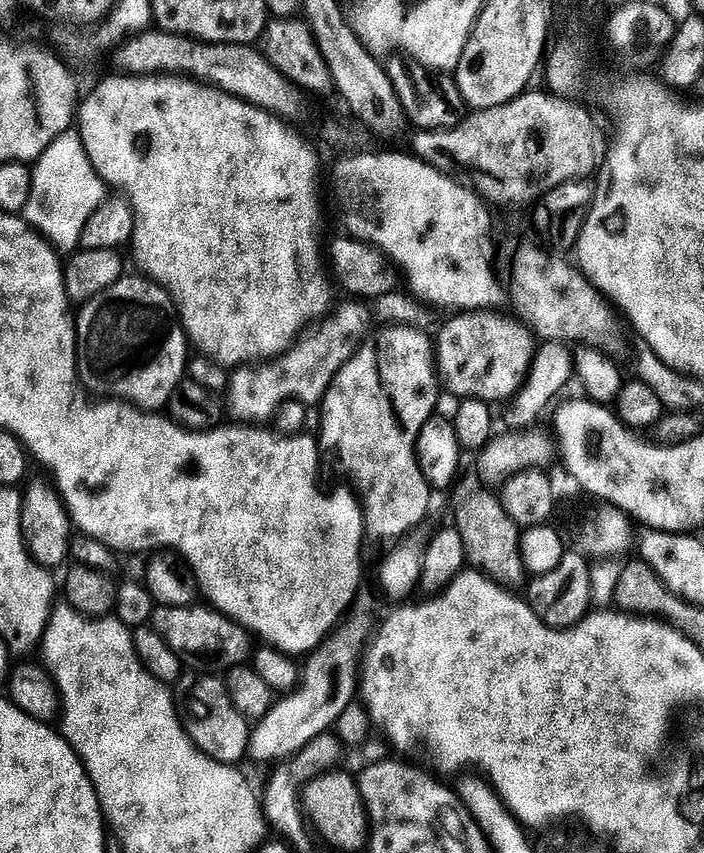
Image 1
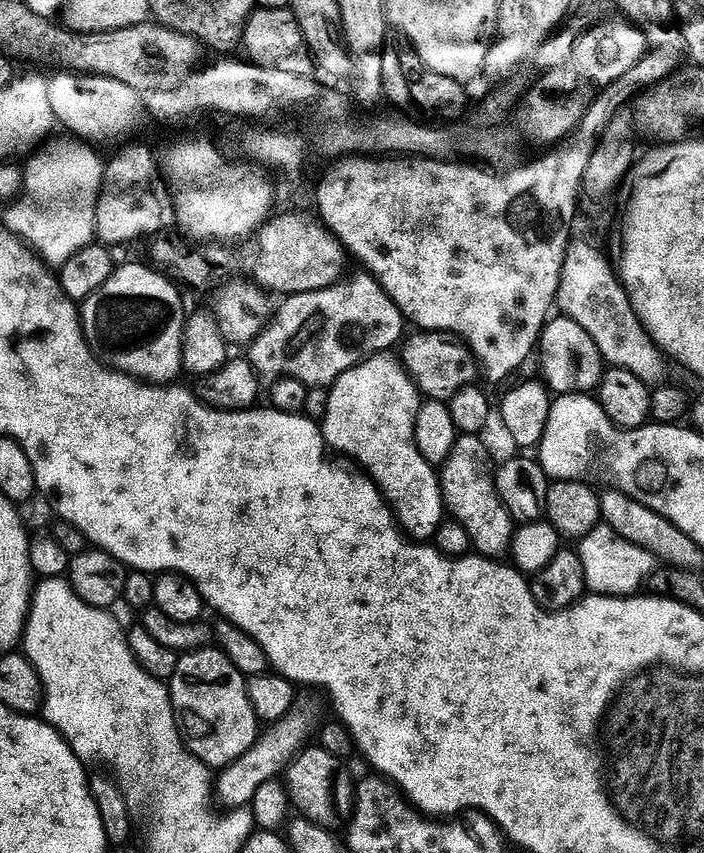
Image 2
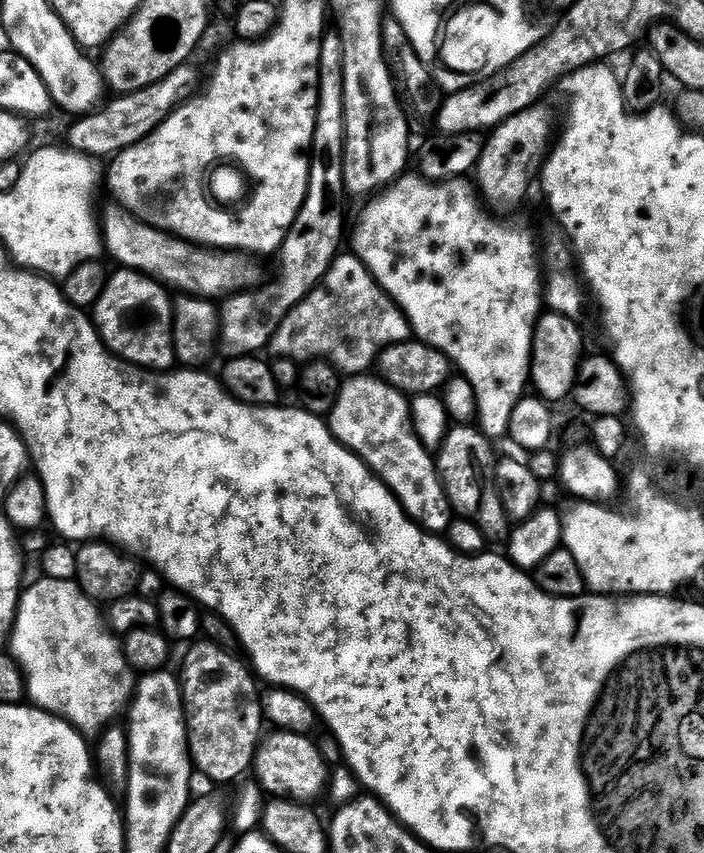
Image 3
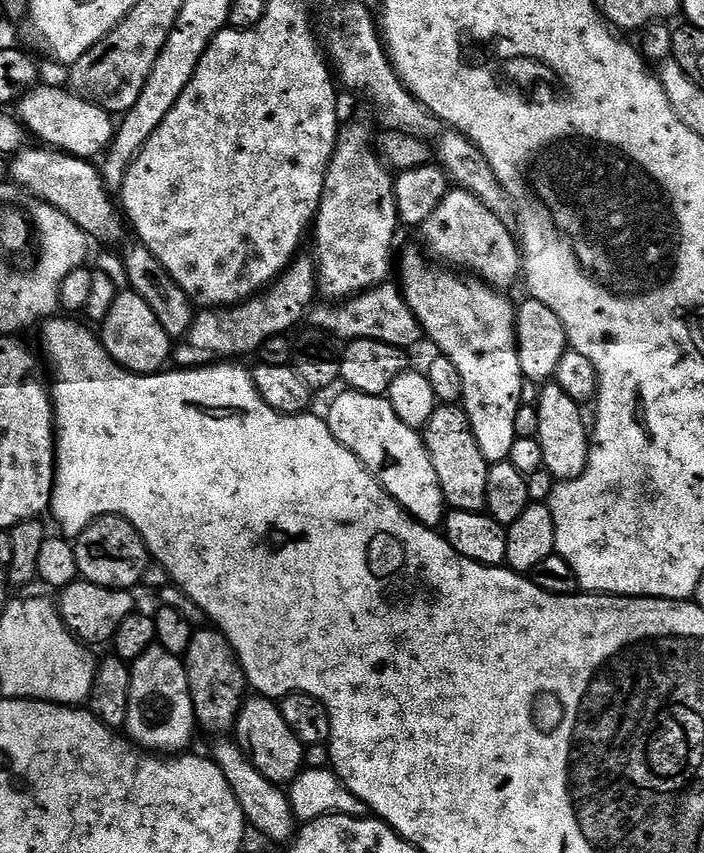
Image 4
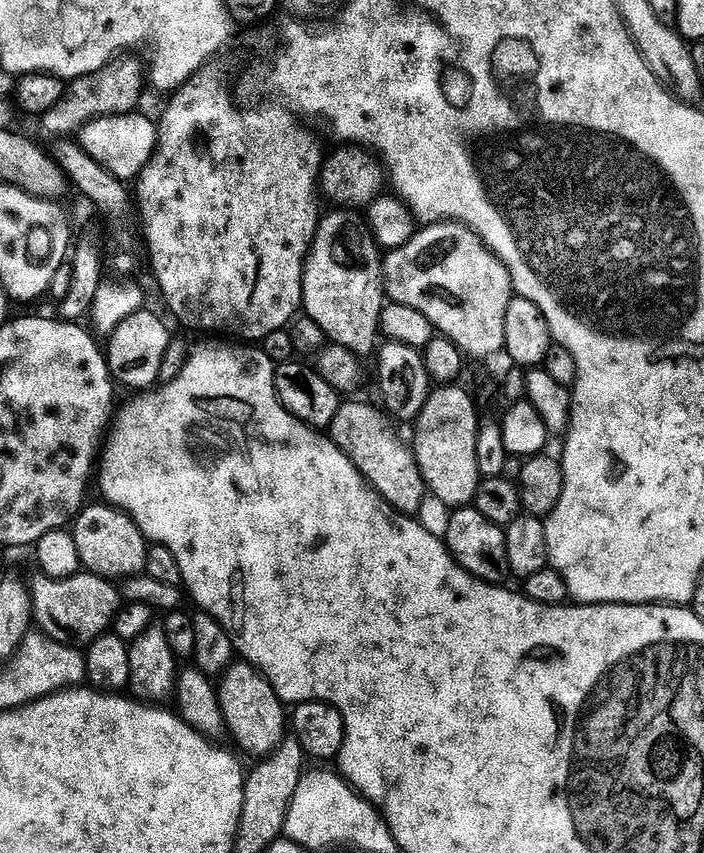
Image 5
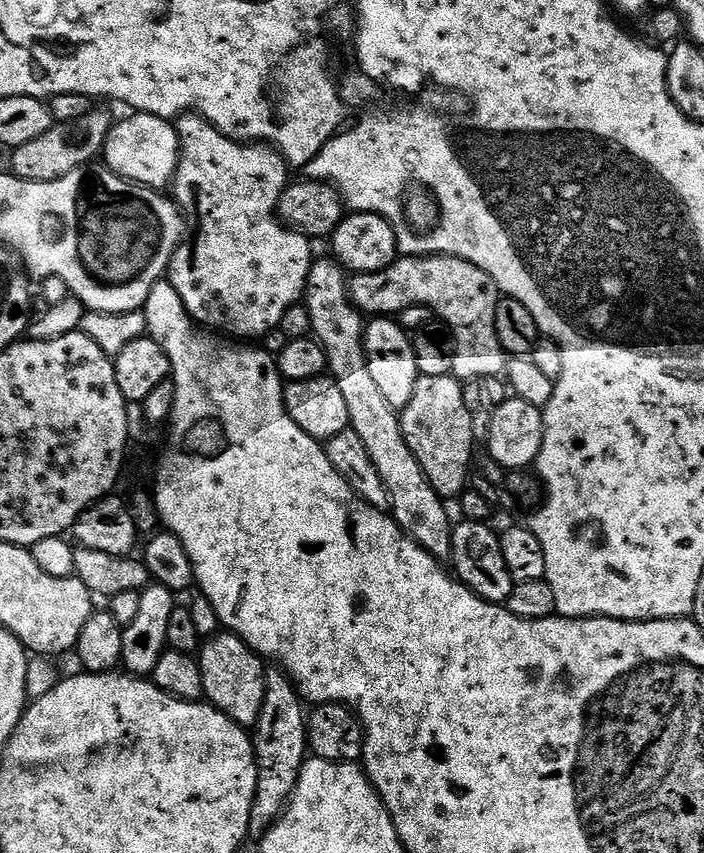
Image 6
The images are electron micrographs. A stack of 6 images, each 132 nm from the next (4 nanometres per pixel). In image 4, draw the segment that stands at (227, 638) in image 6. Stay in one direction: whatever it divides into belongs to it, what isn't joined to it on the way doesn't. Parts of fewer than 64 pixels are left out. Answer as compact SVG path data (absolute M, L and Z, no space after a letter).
M259 694L245 699L234 732L238 737L240 749L270 783L277 786L291 785L304 771L306 745L294 734L294 730L290 730L290 726L286 726L286 718L282 718L280 705L275 699Z

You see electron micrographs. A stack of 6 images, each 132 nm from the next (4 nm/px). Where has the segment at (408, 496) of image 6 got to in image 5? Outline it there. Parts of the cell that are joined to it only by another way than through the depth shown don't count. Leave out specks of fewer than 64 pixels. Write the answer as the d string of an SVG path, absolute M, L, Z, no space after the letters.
M336 210L340 212L324 212L320 217L320 224L316 228L316 236L312 239L312 248L308 252L308 258L304 262L304 303L302 312L305 317L313 319L321 328L322 333L328 342L332 344L340 344L343 347L348 347L353 352L353 355L358 358L364 356L371 357L377 351L378 339L381 335L380 330L380 315L384 312L386 303L386 293L384 291L384 278L382 275L382 252L378 247L376 240L372 237L372 229L368 227L363 215L355 216L355 211L352 210Z

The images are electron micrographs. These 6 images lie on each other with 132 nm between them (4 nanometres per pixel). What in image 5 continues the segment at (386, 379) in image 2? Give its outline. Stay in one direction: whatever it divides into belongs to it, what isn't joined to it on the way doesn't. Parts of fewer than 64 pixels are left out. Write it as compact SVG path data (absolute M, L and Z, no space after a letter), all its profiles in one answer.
M341 403L338 414L334 414L330 438L396 511L415 517L416 511L424 504L424 496L426 500L424 479L411 447L405 441L404 444L400 441L399 434L392 429L393 421L379 407L376 408L371 408L368 404Z

